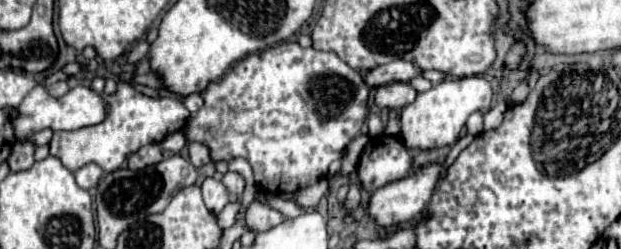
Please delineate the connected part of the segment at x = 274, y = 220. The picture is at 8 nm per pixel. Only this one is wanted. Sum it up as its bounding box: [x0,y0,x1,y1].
[247,200,285,232]

